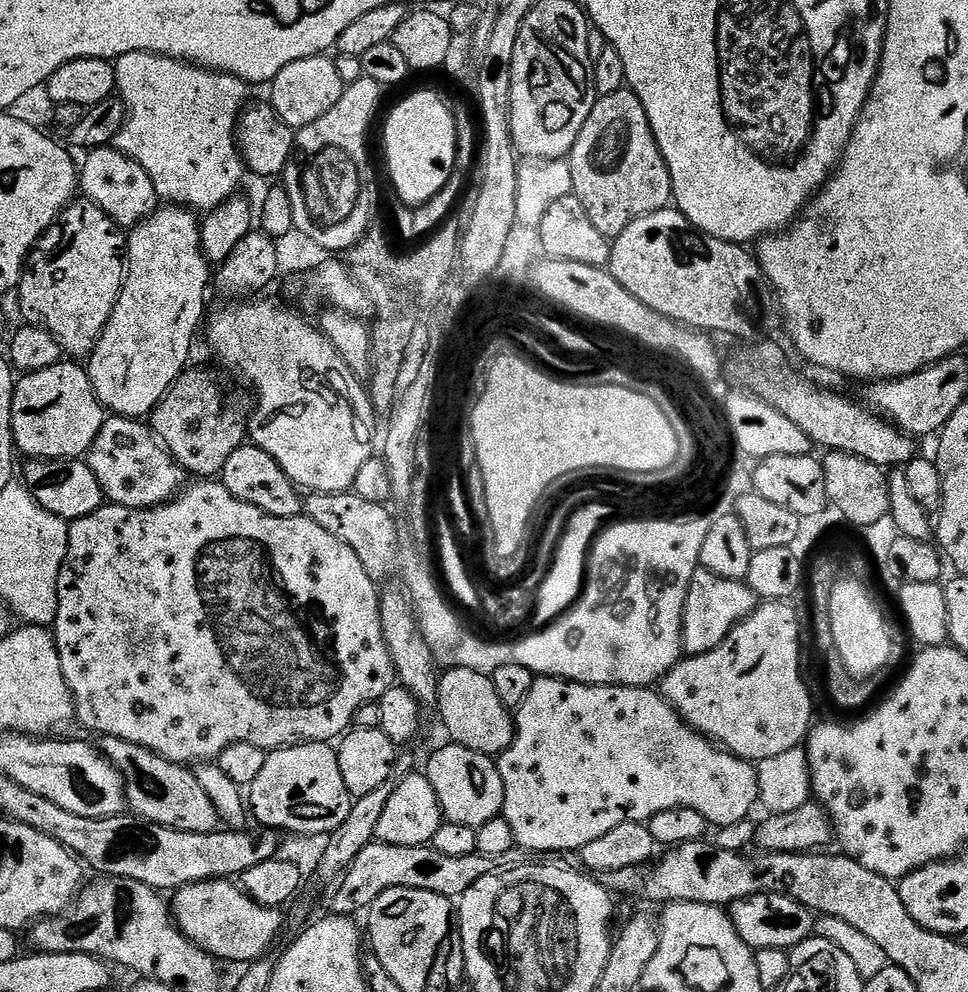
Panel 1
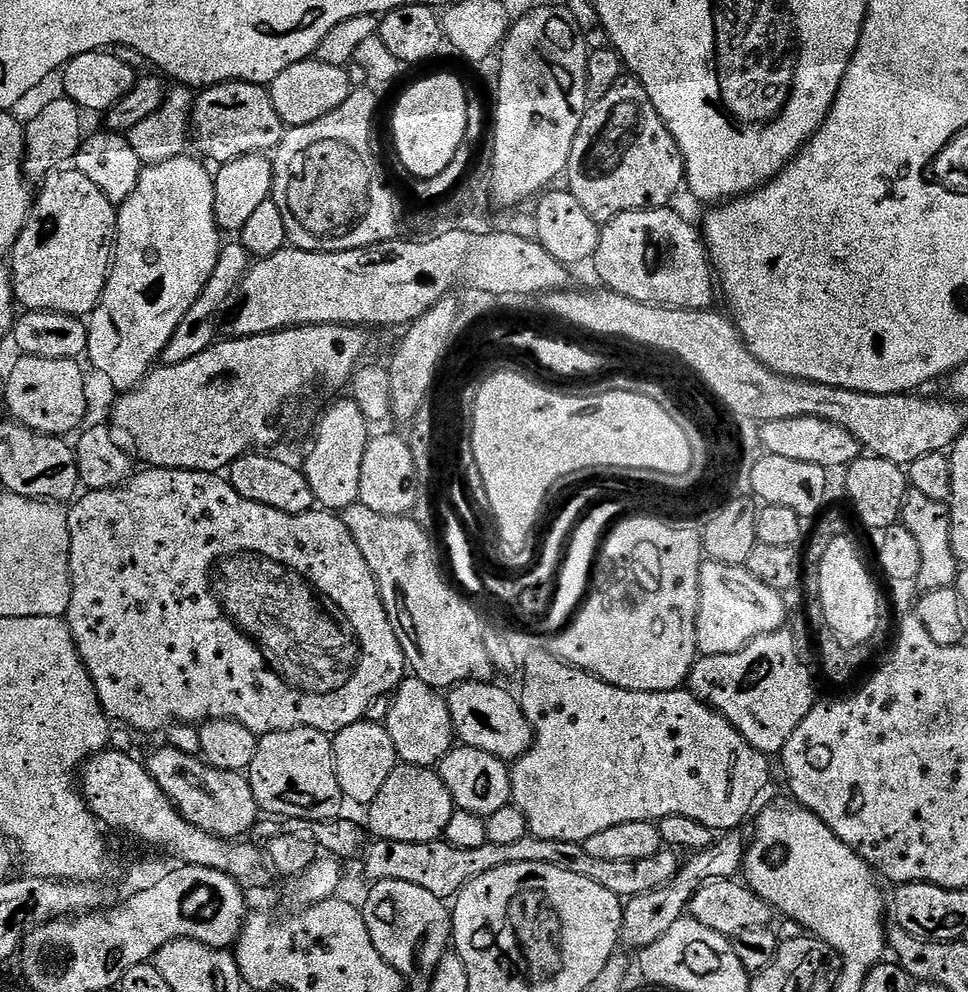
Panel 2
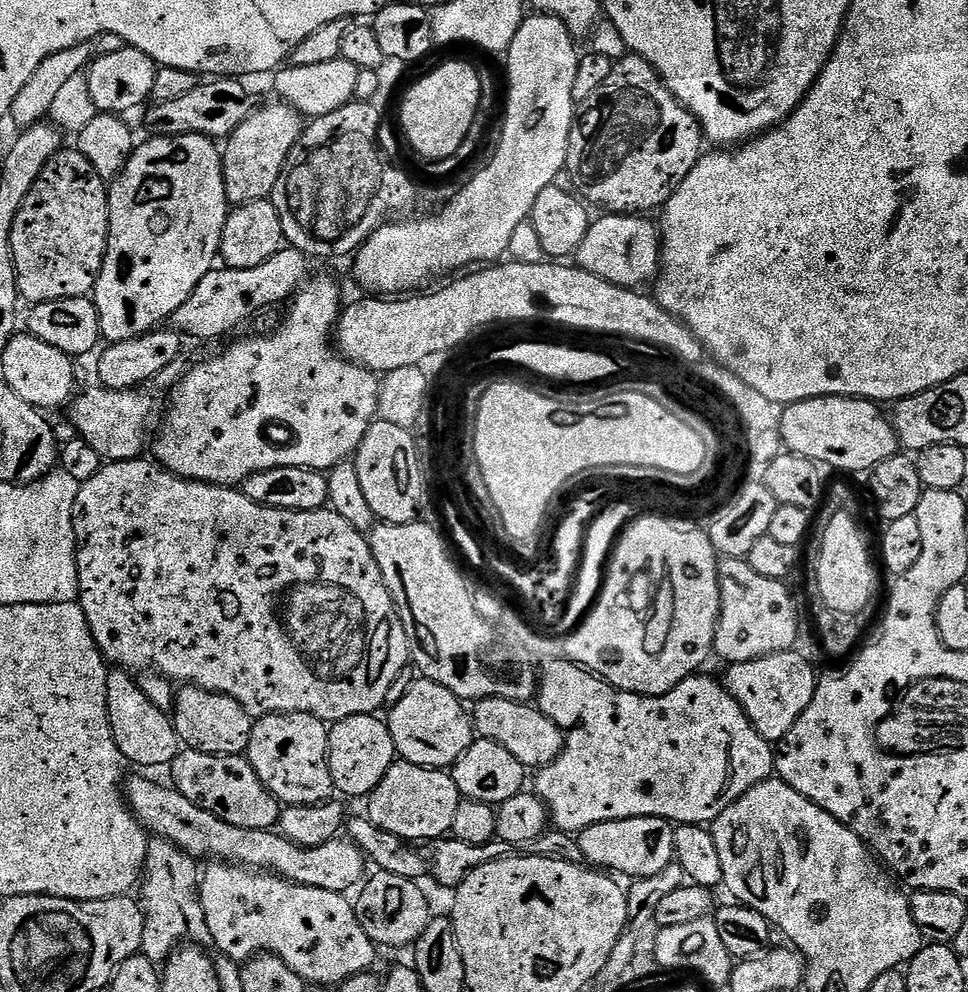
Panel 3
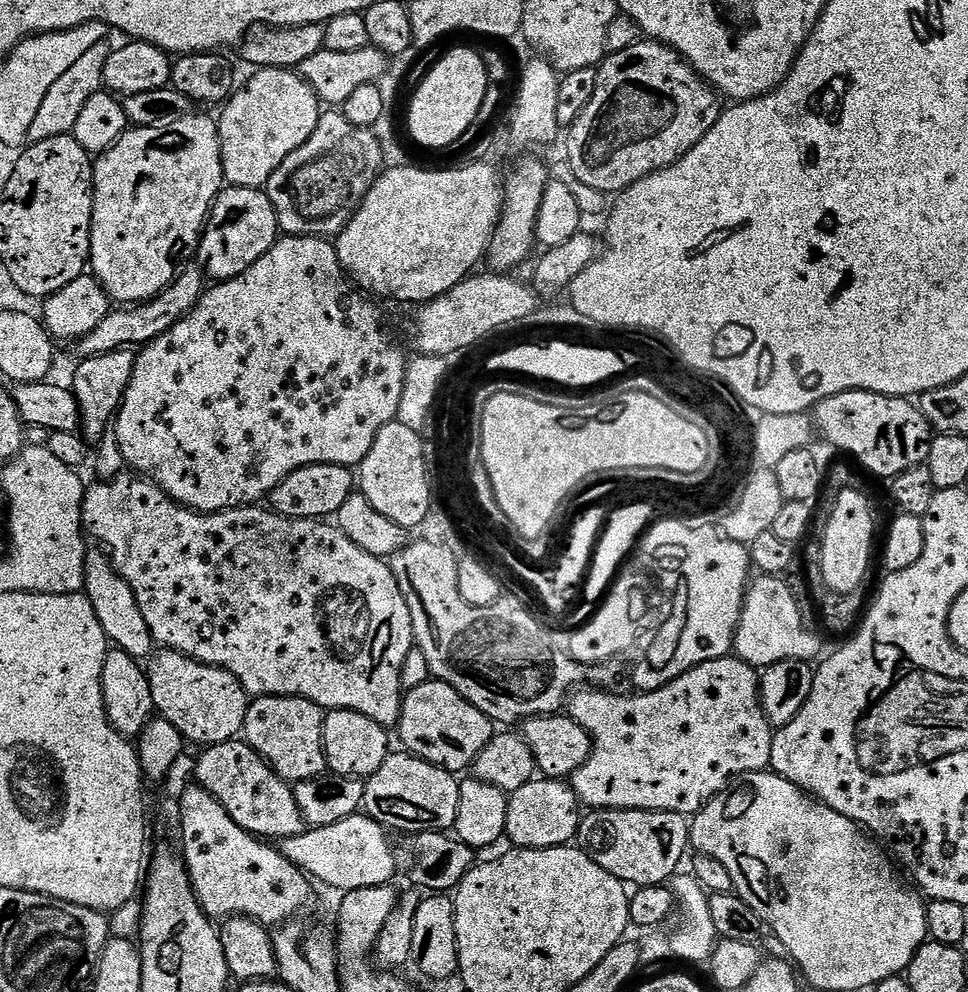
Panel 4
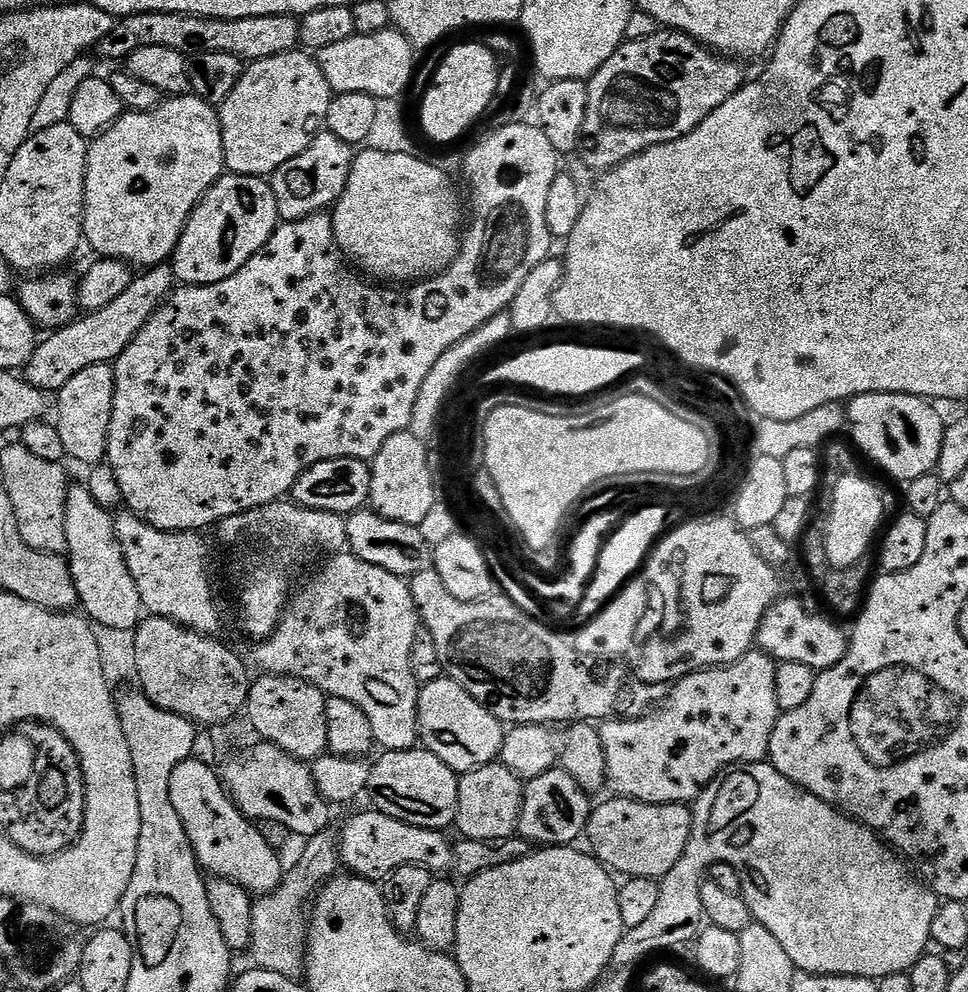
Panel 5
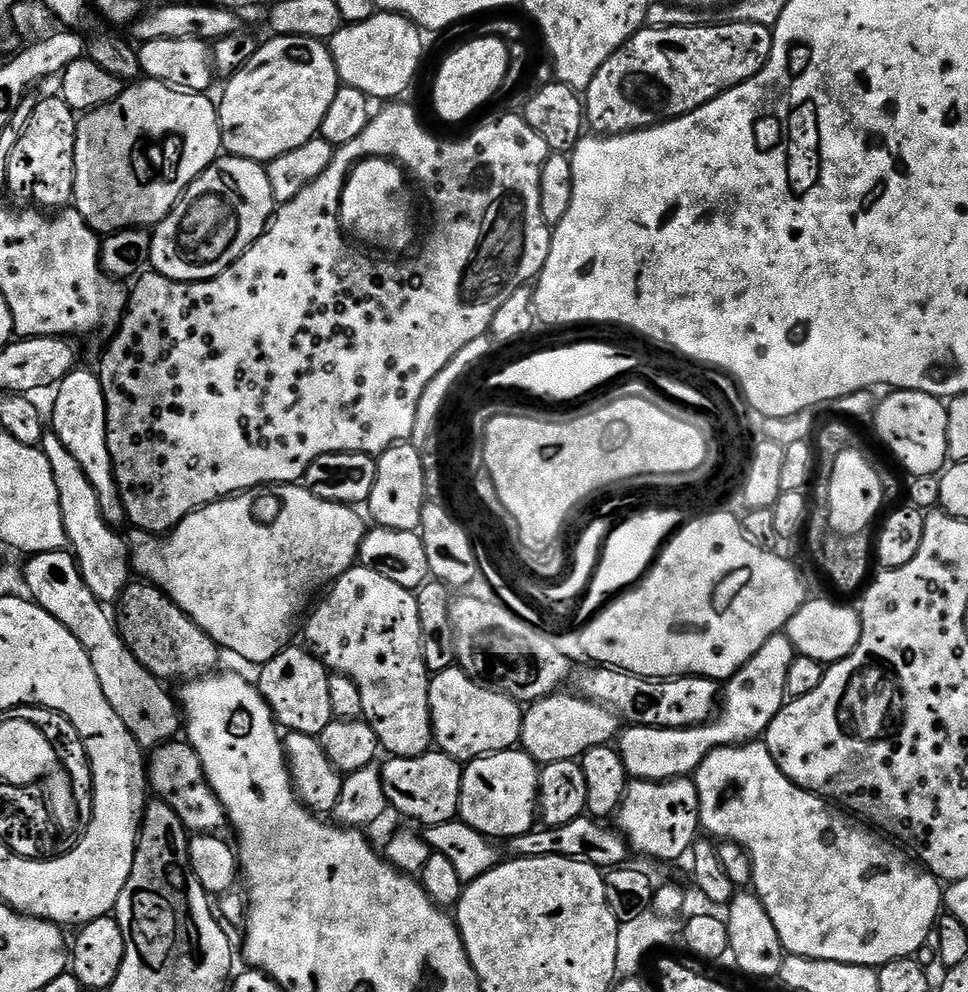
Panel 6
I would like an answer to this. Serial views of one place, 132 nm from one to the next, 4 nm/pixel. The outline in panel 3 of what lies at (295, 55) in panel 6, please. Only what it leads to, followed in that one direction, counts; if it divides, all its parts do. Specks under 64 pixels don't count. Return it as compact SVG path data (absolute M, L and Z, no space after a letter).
M283 102L257 107L238 130L227 137L222 148L224 162L224 185L229 205L239 206L255 200L267 200L286 166L290 150L298 142L302 131L302 117L299 112Z

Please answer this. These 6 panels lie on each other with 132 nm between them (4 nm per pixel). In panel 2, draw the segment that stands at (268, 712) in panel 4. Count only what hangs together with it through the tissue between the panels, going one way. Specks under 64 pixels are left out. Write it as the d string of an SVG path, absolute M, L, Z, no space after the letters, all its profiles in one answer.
M295 728L278 730L259 737L256 741L254 762L250 762L246 775L261 813L269 817L289 820L334 820L345 811L346 801L342 794L342 786L338 786L338 774L334 766L332 736L327 732L319 732L313 728Z

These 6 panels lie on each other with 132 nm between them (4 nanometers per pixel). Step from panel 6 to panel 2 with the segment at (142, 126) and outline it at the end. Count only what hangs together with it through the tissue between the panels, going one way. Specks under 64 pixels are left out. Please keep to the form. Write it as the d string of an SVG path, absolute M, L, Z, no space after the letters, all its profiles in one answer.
M191 154L175 156L166 162L148 164L141 171L134 194L119 205L114 263L112 271L108 273L108 285L104 287L102 298L87 321L86 353L86 360L114 387L120 388L116 390L136 388L148 377L174 338L178 324L182 318L186 318L186 310L194 306L218 265L222 233L214 218L215 185L213 173L207 172Z

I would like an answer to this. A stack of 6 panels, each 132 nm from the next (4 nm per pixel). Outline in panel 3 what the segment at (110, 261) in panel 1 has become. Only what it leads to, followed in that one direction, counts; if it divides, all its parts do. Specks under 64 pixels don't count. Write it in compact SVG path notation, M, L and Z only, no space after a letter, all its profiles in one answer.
M65 147L63 150L56 152L46 162L46 166L38 176L37 181L30 186L30 192L26 194L26 200L22 202L22 206L18 210L18 216L14 218L14 226L10 234L10 246L12 247L12 258L14 260L14 270L16 271L16 290L23 299L24 296L28 299L27 303L29 305L61 300L62 298L88 296L95 289L96 279L102 270L102 262L108 245L108 190L109 185L98 174L98 170L94 170L94 166L90 166L90 162L86 162L84 155L75 147Z

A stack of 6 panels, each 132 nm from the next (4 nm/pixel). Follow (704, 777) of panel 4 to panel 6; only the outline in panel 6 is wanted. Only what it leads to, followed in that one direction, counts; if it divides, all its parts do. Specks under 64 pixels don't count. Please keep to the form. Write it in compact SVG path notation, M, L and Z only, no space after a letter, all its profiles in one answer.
M787 634L771 636L766 646L762 646L762 650L758 650L758 654L754 654L754 658L727 681L725 688L728 689L725 692L723 689L718 718L699 728L625 727L618 736L618 751L629 777L637 780L688 778L714 749L759 741L788 700L786 678L797 655Z

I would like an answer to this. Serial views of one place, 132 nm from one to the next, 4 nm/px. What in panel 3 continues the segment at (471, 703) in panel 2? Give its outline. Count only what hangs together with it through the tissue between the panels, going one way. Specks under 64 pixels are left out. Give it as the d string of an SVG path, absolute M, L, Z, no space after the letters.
M495 696L475 701L470 715L475 731L485 740L493 740L498 742L498 746L506 746L506 750L510 750L510 754L514 754L514 758L522 762L525 770L539 770L554 763L564 748L565 732L531 703Z

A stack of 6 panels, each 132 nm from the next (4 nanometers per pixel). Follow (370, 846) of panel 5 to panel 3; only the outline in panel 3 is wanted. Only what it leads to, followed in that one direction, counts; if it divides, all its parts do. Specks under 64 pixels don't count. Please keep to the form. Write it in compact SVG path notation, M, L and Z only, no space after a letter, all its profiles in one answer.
M136 776L131 780L132 777L126 784L126 799L140 825L152 836L166 837L174 842L174 846L194 858L212 856L208 858L216 862L263 870L271 875L281 876L283 880L292 880L302 886L314 886L331 892L347 893L348 888L355 889L365 879L366 857L347 838L337 838L317 848L300 848L297 844L291 844L276 830L246 830L242 826L230 826L230 822L222 822L222 818L194 806L194 802L190 802L167 783L155 784L144 776Z

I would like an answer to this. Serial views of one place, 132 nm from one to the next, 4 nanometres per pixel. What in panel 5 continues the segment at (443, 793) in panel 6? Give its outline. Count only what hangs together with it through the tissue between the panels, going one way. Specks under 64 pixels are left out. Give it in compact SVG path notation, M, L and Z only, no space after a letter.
M417 746L401 752L384 752L380 761L372 764L372 773L368 783L367 795L372 796L371 807L375 811L386 814L390 818L398 818L410 826L419 828L451 829L456 822L456 807L458 806L458 790L460 789L460 776L442 762L432 752L423 746Z

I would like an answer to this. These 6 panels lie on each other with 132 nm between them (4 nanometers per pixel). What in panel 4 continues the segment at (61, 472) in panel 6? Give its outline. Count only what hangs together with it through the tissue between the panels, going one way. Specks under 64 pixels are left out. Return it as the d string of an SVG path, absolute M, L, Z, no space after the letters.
M104 550L89 551L84 566L84 590L90 606L94 606L94 614L98 614L98 622L102 622L102 630L109 641L117 649L125 651L132 659L144 662L153 655L154 641L150 634L150 626L146 626L146 618L142 618L142 610L134 598L134 590L124 578L116 572L109 553Z

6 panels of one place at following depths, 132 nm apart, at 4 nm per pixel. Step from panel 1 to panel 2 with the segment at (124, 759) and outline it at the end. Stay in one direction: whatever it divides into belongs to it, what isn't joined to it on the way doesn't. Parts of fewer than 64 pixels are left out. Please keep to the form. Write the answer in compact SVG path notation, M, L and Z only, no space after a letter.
M161 746L157 752L150 753L148 760L146 759L146 767L154 778L154 782L158 782L158 786L162 786L162 790L170 798L172 805L183 814L186 822L198 826L200 830L221 836L224 840L235 840L247 837L253 826L261 819L260 807L254 798L254 790L245 773L218 770L213 764L201 759L200 756L182 754L182 750L174 750L167 746Z

